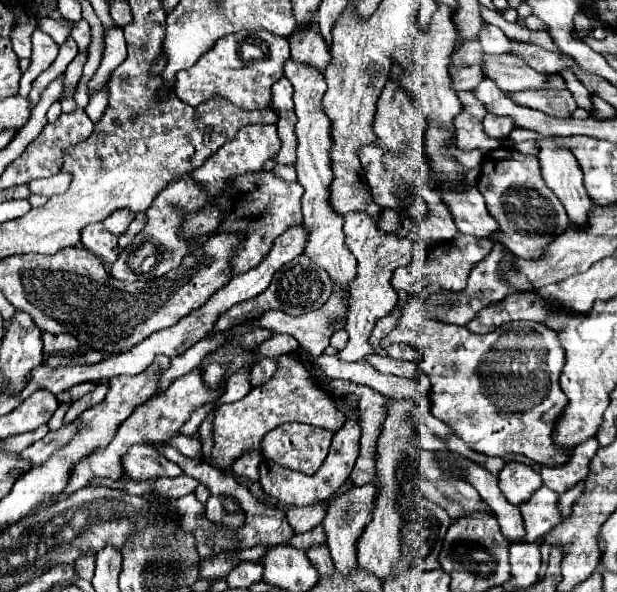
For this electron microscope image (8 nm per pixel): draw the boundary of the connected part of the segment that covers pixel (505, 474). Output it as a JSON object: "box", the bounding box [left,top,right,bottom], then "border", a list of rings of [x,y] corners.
{"box":[499,461,543,505],"border":[[[509,461],[499,473],[499,487],[509,503],[521,505],[527,501],[535,489],[543,485],[541,475],[533,469],[533,465]]]}

